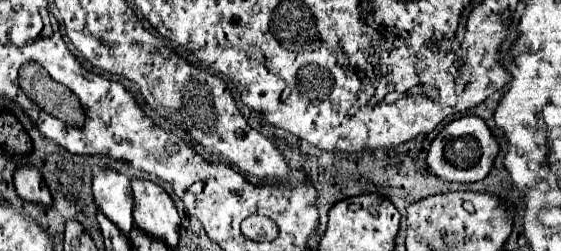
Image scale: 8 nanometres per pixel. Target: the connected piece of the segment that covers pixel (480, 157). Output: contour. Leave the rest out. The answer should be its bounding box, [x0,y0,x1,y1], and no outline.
[426,116,498,182]

